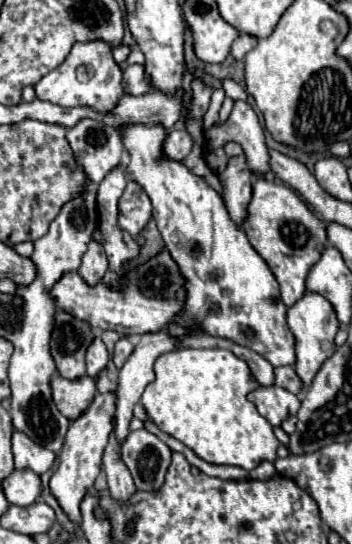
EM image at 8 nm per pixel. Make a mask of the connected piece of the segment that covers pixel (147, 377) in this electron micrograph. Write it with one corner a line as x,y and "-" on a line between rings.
147,333
147,335
141,335
139,337
139,343
135,345
135,351
127,359
127,363
121,367
121,373
119,373
119,389
117,389
117,411
115,411
115,419
117,419
115,433
119,437
119,443
123,443
123,439
129,433
129,421
133,417
133,405
141,399
141,393
145,391
145,387
155,379
155,373
153,373
155,359
161,353
165,353
165,351
173,351
175,349
175,343
177,343
177,337
171,337
167,333

